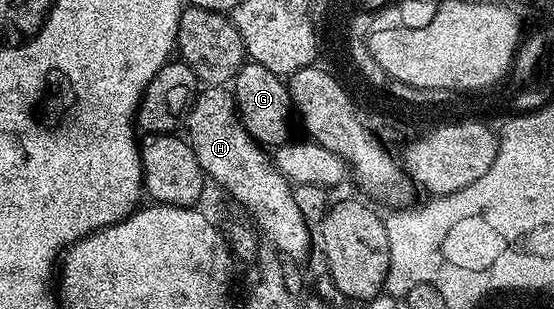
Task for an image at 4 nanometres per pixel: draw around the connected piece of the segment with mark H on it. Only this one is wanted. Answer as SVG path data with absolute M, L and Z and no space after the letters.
M210 86L201 89L196 99L192 101L192 108L186 119L187 141L192 144L194 156L198 156L198 164L204 169L205 175L212 178L252 217L251 225L258 231L259 237L268 241L280 256L287 256L297 260L303 259L303 254L308 250L308 231L310 225L303 218L302 213L295 204L293 183L289 182L266 155L265 147L255 142L250 132L240 123L240 116L236 112L236 97L231 89L224 86Z

